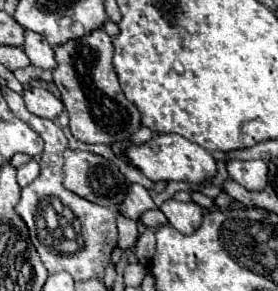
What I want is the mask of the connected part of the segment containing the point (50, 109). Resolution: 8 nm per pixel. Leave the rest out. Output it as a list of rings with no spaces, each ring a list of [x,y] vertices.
[[[42,87],[28,89],[28,91],[24,91],[22,97],[26,101],[28,111],[34,113],[34,115],[38,115],[38,117],[56,119],[64,111],[62,101],[56,95],[52,95],[48,89],[42,89]]]

